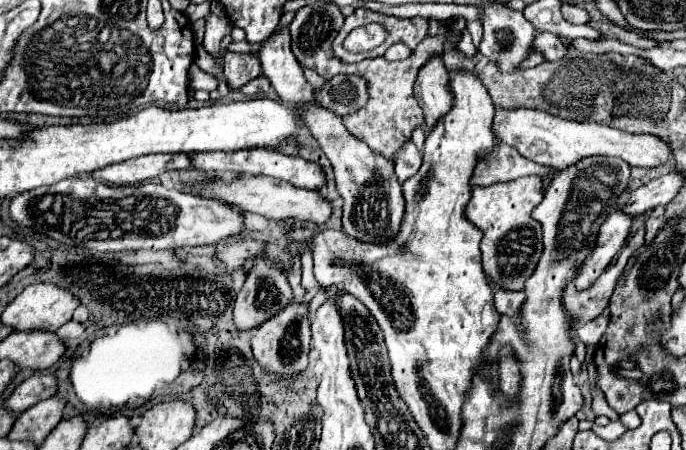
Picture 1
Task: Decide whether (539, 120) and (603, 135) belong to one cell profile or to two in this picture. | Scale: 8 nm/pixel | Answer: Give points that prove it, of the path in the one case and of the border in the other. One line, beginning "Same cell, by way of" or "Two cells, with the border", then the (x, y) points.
Same cell, by way of (571, 133)

